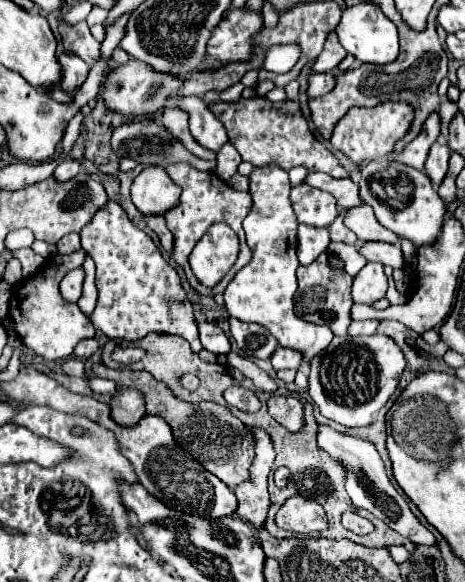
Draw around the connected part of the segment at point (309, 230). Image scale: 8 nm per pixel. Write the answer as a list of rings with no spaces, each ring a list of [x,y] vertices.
[[[300,224],[298,228],[298,260],[300,264],[314,262],[330,244],[326,228],[314,228]]]

